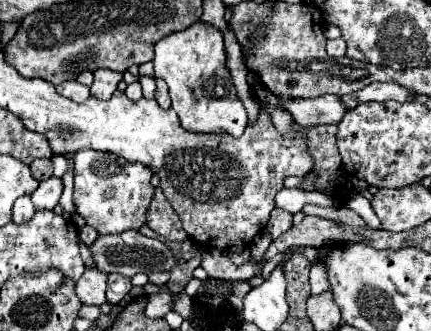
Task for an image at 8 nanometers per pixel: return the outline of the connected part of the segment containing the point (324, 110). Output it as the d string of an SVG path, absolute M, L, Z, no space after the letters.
M324 95L316 99L292 99L292 101L280 99L280 101L300 127L338 125L342 115L346 113L346 105L342 105L342 101L336 95Z

